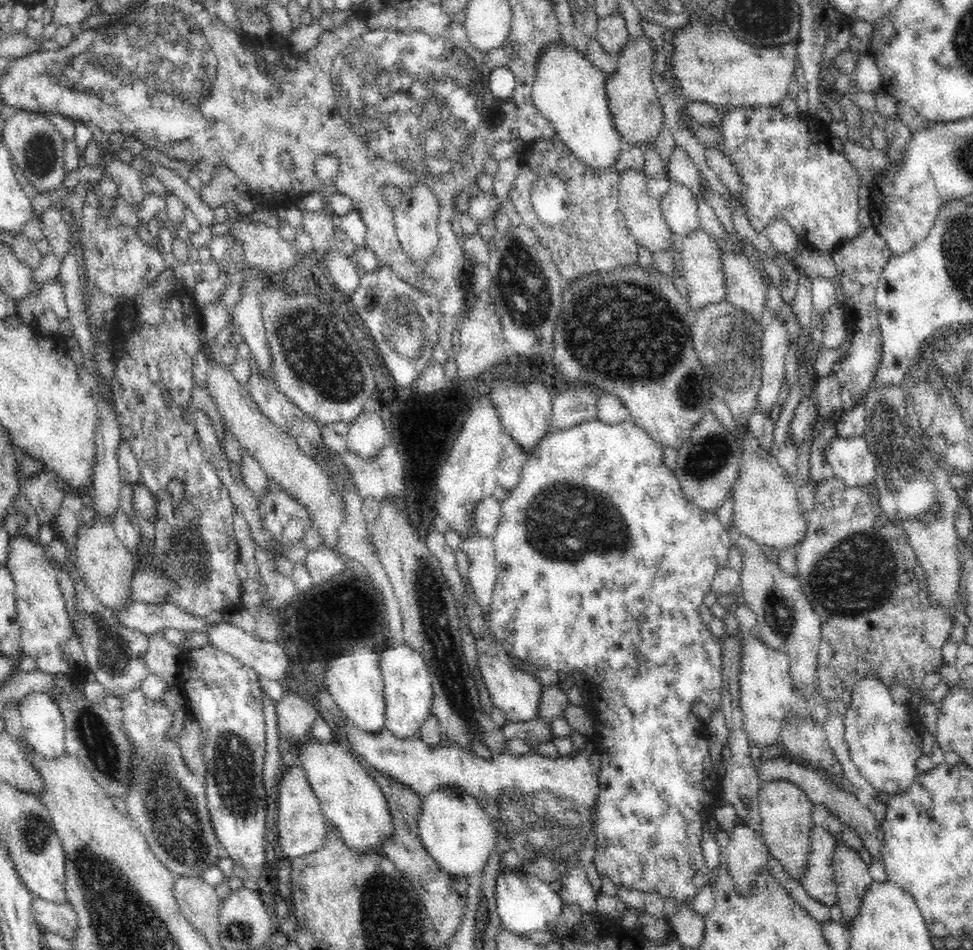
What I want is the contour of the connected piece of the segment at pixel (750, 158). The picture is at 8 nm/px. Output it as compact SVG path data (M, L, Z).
M780 107L736 108L721 112L720 125L724 130L724 150L722 152L734 163L742 176L745 186L746 216L750 225L760 233L774 218L784 218L794 228L801 244L816 247L823 252L834 253L837 248L852 243L864 231L860 222L860 198L862 176L858 168L844 156L842 151L834 151L831 146L832 134L822 121L811 114L799 114L788 119Z

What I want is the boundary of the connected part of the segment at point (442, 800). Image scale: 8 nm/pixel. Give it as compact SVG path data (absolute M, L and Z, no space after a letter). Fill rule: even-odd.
M453 785L431 792L428 796L423 797L422 802L422 814L420 814L417 832L420 833L420 839L430 856L442 867L442 870L453 877L478 875L486 866L490 854L494 854L496 846L498 846L498 835L500 834L494 817L486 813L476 798Z

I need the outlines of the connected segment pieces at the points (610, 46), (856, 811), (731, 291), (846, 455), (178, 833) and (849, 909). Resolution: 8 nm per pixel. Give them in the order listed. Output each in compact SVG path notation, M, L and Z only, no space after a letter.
M617 6L614 12L609 15L599 17L597 22L597 28L594 38L602 47L604 51L610 52L610 54L620 54L624 45L629 41L628 26L626 26L626 20L622 13L624 10Z
M766 758L756 761L758 777L763 783L785 779L792 784L798 785L808 796L813 804L823 804L835 816L838 816L844 824L851 826L862 839L866 850L871 854L874 861L881 860L881 850L884 842L884 831L881 821L878 821L868 808L865 808L856 795L837 787L832 780L826 778L822 770L812 770L807 765L794 762L794 760L783 760L782 758Z
M726 251L722 258L726 276L726 298L747 312L756 323L766 321L766 277L741 252Z
M836 437L828 444L824 460L832 466L834 477L850 487L864 487L876 481L874 455L864 437Z
M138 685L122 692L119 699L120 712L114 712L119 716L118 726L132 748L132 758L129 760L129 785L122 796L128 811L127 820L136 831L144 835L154 856L175 876L200 878L208 868L218 867L218 862L225 852L209 814L205 782L188 768L182 756L179 740L170 738L170 732L176 724L176 712L170 706L166 706L162 698L148 698Z
M840 834L834 835L838 839L837 854L834 856L835 883L837 884L837 900L842 908L843 925L850 930L850 924L858 916L864 894L867 892L873 878L869 873L869 866L860 855L850 850L841 839Z

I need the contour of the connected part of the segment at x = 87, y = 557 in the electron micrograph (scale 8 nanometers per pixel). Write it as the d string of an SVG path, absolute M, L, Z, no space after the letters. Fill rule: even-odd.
M94 515L94 524L84 527L80 524L76 530L73 541L74 551L77 552L76 567L82 569L86 575L86 583L100 602L106 604L113 610L124 610L128 604L136 602L132 580L134 580L134 570L136 570L136 560L131 551L122 544L117 537L115 527L107 522L100 522Z

